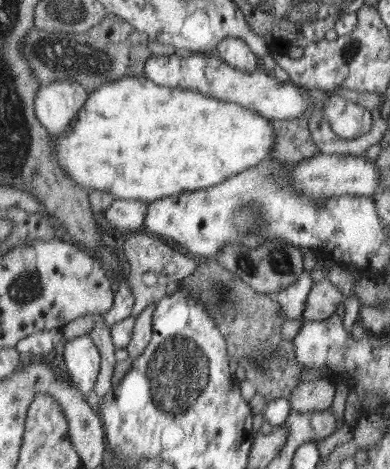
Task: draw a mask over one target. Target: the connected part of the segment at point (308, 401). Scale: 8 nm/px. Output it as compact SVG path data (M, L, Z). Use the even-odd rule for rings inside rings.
M324 377L301 382L292 390L290 406L296 412L324 412L331 408L336 385Z

